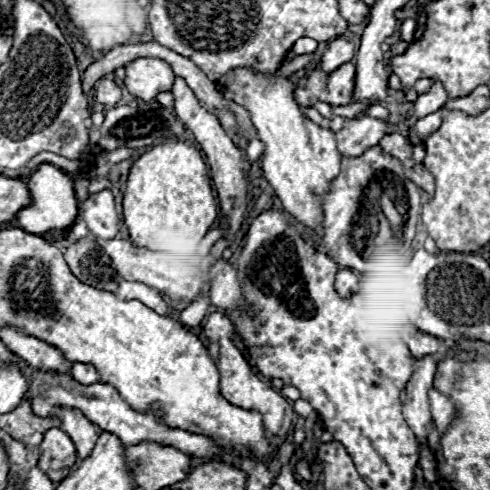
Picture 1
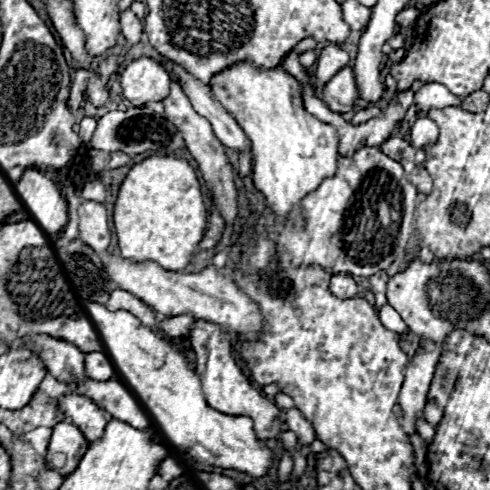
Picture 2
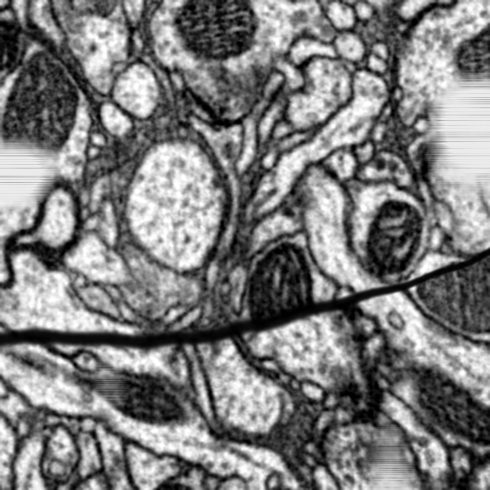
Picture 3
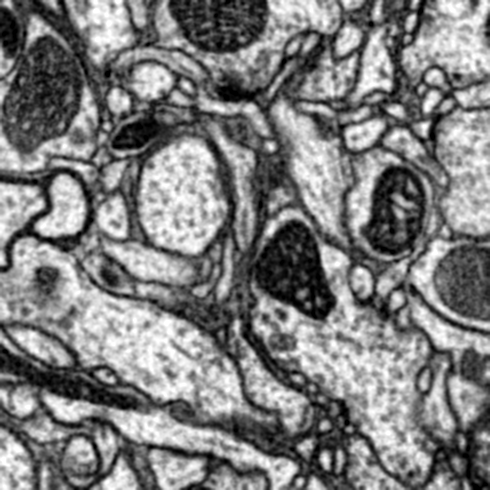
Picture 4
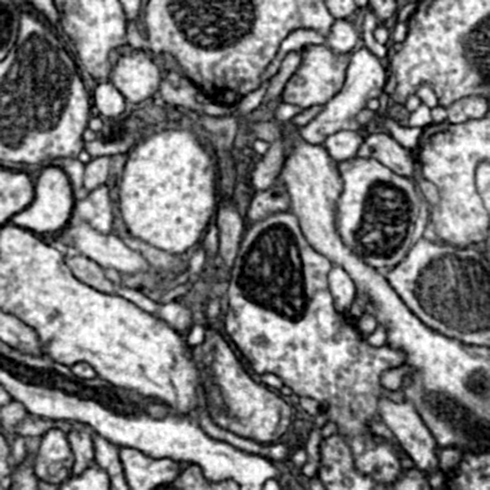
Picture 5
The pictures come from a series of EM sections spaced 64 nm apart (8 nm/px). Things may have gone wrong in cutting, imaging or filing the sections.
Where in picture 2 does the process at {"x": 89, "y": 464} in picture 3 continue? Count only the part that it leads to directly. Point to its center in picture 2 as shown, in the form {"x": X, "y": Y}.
{"x": 83, "y": 412}

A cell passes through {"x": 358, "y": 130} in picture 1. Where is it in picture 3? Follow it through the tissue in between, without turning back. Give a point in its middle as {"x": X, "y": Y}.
{"x": 342, "y": 165}

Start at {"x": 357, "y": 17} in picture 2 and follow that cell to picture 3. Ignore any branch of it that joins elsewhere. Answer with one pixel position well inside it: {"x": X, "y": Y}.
{"x": 342, "y": 16}

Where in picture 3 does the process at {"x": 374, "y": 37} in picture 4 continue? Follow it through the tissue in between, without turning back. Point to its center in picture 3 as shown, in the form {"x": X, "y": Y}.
{"x": 350, "y": 128}

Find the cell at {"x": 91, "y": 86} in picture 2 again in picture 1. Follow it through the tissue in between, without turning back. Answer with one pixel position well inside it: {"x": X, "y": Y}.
{"x": 108, "y": 94}

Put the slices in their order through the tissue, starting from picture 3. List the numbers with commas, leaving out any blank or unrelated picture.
3, 5, 4, 1, 2

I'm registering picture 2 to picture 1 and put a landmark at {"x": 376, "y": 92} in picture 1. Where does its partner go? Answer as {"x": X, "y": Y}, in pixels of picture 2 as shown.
{"x": 372, "y": 95}

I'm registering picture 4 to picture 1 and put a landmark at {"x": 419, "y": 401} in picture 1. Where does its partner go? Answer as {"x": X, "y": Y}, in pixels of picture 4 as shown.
{"x": 441, "y": 392}

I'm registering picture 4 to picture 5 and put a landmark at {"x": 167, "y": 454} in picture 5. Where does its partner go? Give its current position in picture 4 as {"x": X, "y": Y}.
{"x": 192, "y": 455}

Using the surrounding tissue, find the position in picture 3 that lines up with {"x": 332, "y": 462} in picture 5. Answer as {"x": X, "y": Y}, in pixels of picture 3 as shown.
{"x": 339, "y": 455}

